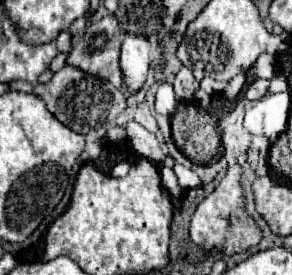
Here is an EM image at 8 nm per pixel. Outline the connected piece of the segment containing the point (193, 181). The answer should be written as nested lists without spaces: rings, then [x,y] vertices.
[[[176,161],[174,163],[173,171],[178,178],[178,184],[184,191],[196,189],[196,187],[202,185],[202,179],[200,179],[192,169],[186,169],[186,167],[182,167],[182,165]]]

